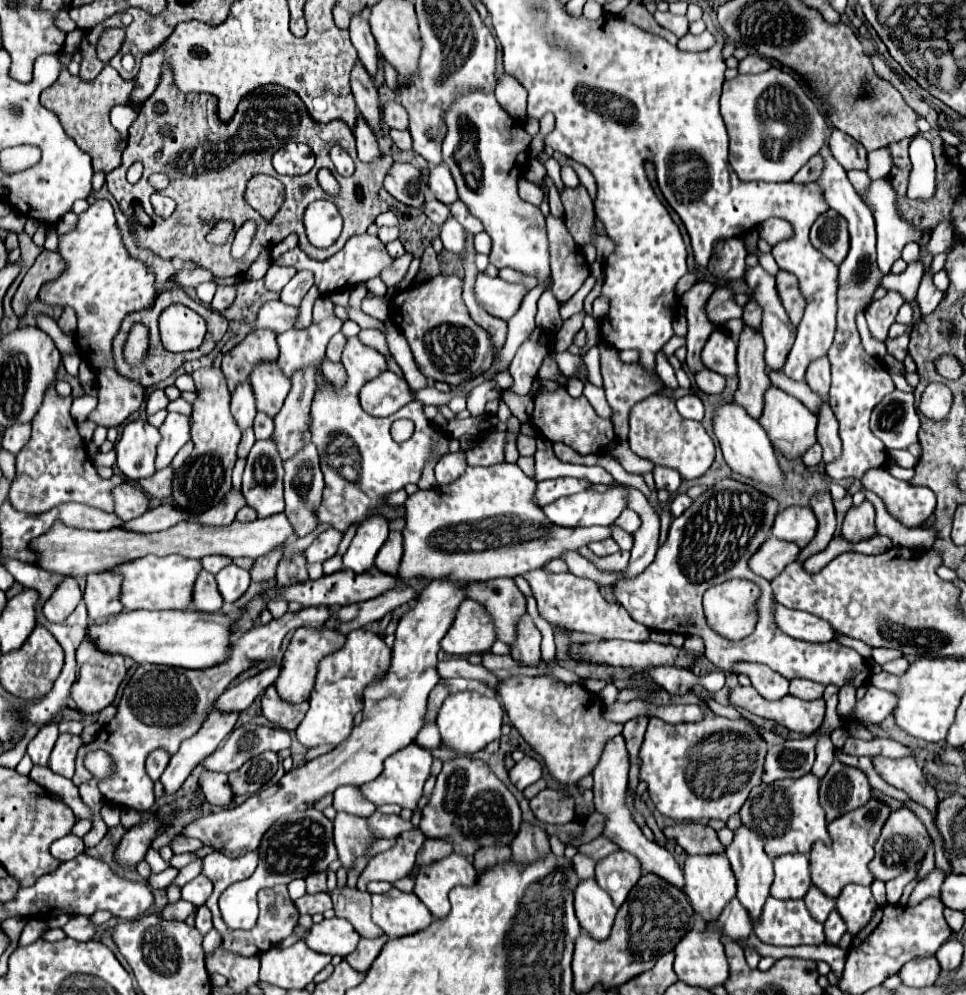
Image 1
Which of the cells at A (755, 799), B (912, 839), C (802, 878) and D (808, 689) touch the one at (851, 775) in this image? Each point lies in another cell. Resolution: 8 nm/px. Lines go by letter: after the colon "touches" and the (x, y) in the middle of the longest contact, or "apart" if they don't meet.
A: touches (820, 802)
B: apart
C: apart
D: apart

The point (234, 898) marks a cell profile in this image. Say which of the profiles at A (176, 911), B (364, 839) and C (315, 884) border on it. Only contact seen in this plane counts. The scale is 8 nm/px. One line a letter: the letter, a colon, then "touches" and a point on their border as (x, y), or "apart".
A: apart
B: touches (333, 840)
C: touches (314, 872)

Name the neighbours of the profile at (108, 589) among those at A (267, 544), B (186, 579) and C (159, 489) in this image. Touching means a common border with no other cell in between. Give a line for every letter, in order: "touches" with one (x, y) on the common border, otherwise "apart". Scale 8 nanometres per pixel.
A: touches (101, 571)
B: touches (121, 589)
C: apart

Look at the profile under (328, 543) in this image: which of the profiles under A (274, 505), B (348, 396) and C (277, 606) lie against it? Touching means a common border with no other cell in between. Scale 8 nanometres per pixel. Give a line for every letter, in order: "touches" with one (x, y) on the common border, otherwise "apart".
A: apart
B: touches (336, 529)
C: apart

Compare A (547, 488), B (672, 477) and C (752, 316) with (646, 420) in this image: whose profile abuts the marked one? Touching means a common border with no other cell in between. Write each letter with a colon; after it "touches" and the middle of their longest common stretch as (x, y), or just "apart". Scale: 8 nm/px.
A: apart
B: touches (670, 468)
C: apart

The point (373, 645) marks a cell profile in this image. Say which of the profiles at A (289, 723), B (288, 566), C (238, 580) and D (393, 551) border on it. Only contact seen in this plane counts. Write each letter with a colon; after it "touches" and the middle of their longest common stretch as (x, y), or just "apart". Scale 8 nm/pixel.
A: touches (304, 715)
B: apart
C: apart
D: apart

